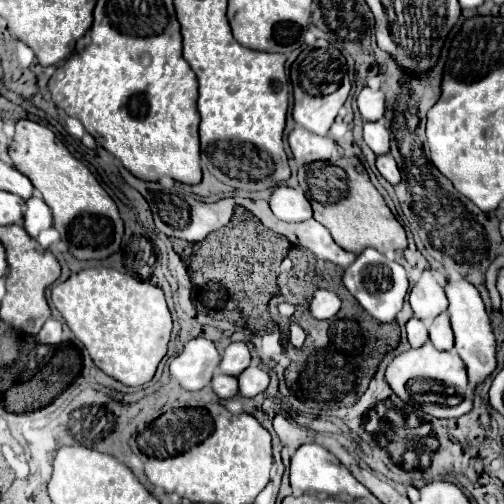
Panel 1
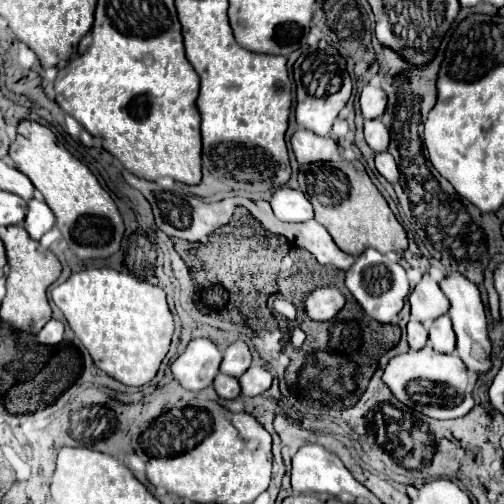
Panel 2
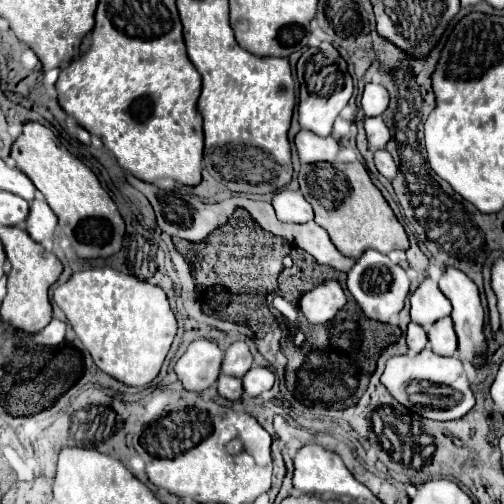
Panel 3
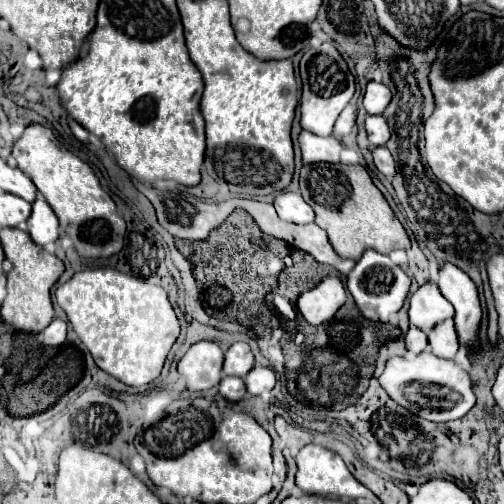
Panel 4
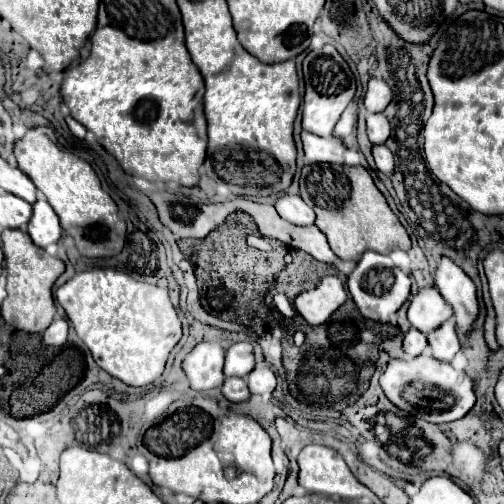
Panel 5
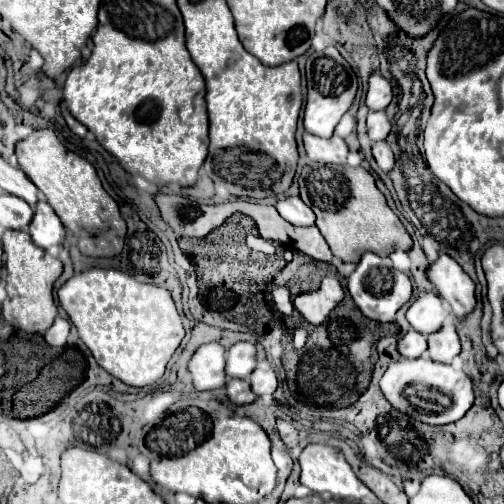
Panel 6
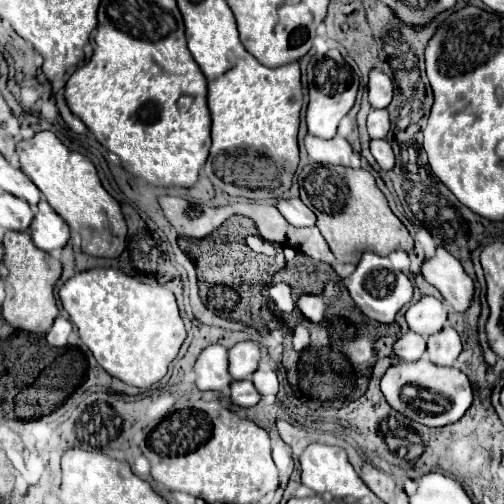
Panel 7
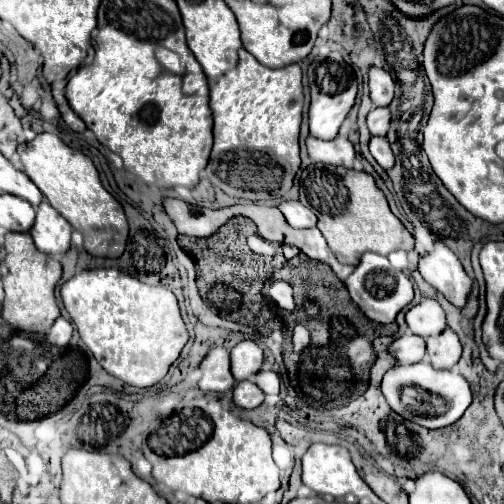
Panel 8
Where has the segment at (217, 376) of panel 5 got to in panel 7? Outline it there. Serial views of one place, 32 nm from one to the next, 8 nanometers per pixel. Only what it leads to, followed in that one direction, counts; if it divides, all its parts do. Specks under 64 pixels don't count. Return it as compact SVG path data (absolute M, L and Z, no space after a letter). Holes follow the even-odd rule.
M208 346L196 360L194 370L198 372L196 386L200 390L228 390L232 376L228 376L228 350L224 346Z

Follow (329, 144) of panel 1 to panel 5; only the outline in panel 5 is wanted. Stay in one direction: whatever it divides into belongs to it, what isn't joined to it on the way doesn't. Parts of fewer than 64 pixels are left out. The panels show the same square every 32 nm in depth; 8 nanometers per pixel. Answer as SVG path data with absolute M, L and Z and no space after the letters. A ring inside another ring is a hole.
M302 132L302 144L304 144L304 154L306 154L308 162L344 164L346 146L344 146L344 142L340 138L336 138L336 136L312 138L312 136L314 134L310 134L310 132Z

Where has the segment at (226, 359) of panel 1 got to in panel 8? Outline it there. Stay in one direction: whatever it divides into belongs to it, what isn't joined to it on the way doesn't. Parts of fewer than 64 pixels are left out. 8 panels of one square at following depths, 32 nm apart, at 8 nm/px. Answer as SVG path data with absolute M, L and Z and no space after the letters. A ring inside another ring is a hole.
M242 340L230 350L232 360L232 376L240 380L252 380L264 362L264 350L254 340Z

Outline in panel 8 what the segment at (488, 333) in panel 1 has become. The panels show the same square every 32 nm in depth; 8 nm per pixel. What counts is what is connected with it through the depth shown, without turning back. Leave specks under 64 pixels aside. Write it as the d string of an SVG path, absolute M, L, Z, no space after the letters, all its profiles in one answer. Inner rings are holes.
M436 240L434 250L424 258L420 258L418 272L428 284L432 284L438 292L442 292L446 300L450 300L454 306L462 308L466 304L466 296L470 292L472 280L464 272L456 254L442 240Z

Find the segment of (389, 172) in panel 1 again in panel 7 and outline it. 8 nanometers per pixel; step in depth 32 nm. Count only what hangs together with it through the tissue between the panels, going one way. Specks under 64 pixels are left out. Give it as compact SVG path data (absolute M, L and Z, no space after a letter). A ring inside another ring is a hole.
M372 140L370 142L370 152L372 152L372 156L376 158L376 162L380 164L382 170L392 170L394 152L392 152L392 148L386 140Z

